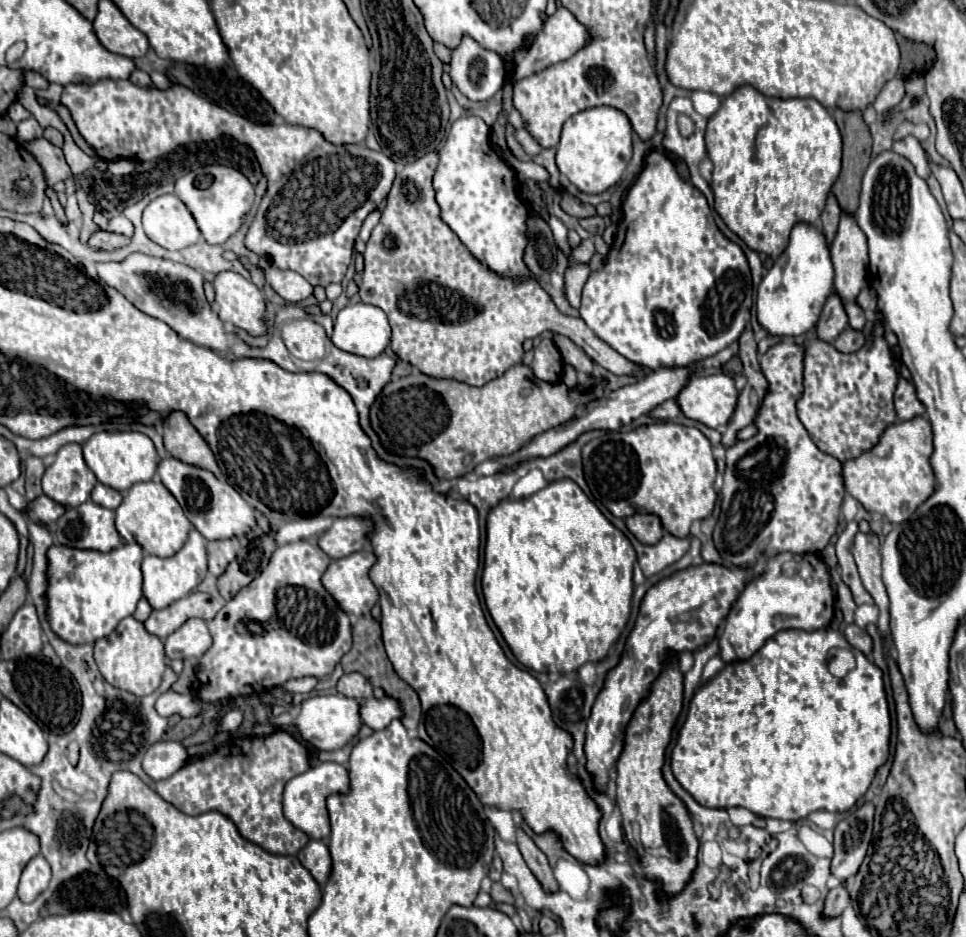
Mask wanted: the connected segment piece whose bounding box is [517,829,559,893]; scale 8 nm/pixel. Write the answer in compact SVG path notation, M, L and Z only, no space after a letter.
M517 829L517 839L519 839L519 851L523 855L523 859L527 861L529 869L533 871L533 875L537 877L537 881L541 883L541 887L547 891L547 893L553 893L553 891L559 891L559 885L553 877L553 869L545 857L545 853L521 831Z

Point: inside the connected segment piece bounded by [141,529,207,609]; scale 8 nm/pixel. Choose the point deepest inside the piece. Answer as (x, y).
(165, 581)

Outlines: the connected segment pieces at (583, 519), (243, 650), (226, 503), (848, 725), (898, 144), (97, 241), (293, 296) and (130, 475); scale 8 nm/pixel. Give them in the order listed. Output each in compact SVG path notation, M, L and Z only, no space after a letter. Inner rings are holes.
M559 479L529 497L505 499L489 511L481 587L495 625L525 667L543 673L569 673L587 661L603 659L625 629L635 559L625 533L599 511L575 481Z
M293 541L273 551L265 571L243 587L223 609L209 621L213 637L211 649L199 659L195 693L205 701L223 703L239 695L259 695L265 689L281 685L289 679L299 677L327 677L351 649L351 623L349 617L339 609L335 599L321 585L321 575L329 567L329 557L311 541Z
M171 457L171 459L161 461L159 477L161 477L163 485L179 501L187 519L193 523L193 527L209 541L243 537L257 525L253 507L227 481L215 479L215 475L205 471L205 469L181 463L181 461Z
M785 629L773 635L753 657L745 661L733 661L727 663L711 681L703 683L691 697L689 703L689 713L685 723L679 729L677 743L671 751L671 771L679 785L693 795L693 799L703 805L703 807L713 807L713 809L731 809L731 807L745 807L757 817L773 817L773 819L783 819L783 821L799 821L805 819L809 813L827 809L827 811L847 811L851 809L859 797L865 795L869 789L877 769L887 761L889 755L889 735L891 735L891 719L889 719L889 707L887 707L887 697L883 689L883 673L877 665L869 663L867 657L851 647L847 639L833 629L817 629L817 631L801 631L801 629ZM833 647L843 647L849 649L855 659L857 667L843 679L837 679L829 673L827 669L827 653Z
M913 135L897 139L897 141L893 141L893 151L899 153L899 155L903 155L903 157L907 157L915 165L915 171L921 177L925 177L925 179L929 177L931 171L929 171L929 165L925 161L925 151L923 151L919 139L915 139Z
M97 231L89 239L89 245L97 247L97 249L119 249L119 247L123 247L127 243L129 243L129 237L117 235L117 233L109 233L109 231Z
M269 267L265 271L267 283L287 301L287 303L297 303L301 299L307 299L313 295L313 287L295 271L281 271L277 267Z
M135 431L95 433L87 443L83 443L83 457L85 457L87 467L95 473L97 481L119 493L127 493L127 489L135 483L151 481L159 463L159 455L155 451L153 441L147 435L135 433Z

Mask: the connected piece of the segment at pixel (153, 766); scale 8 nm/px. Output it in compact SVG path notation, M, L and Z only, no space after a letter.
M159 741L149 747L149 751L143 757L143 771L153 779L167 779L177 769L183 767L187 761L187 751L181 743L173 741Z

